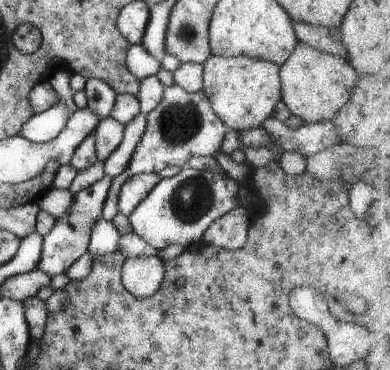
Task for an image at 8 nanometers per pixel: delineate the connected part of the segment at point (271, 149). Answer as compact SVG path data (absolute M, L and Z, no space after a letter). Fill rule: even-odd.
M270 115L258 127L268 133L268 145L243 148L245 164L248 167L266 165L284 151L296 151L306 157L339 143L330 120L303 123L296 129L290 129L286 122L282 123Z

